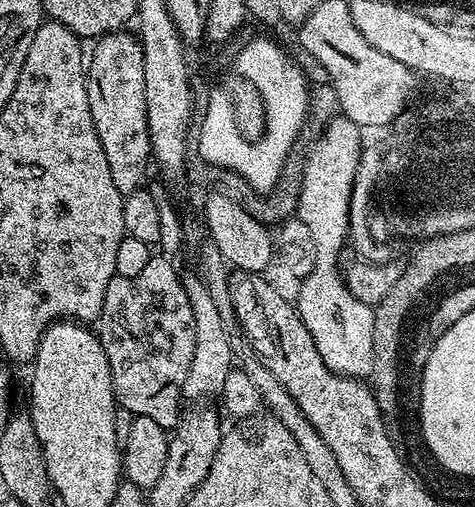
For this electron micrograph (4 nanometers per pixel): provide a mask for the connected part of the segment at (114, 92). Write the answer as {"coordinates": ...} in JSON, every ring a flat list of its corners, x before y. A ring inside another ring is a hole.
{"coordinates":[[118,30,100,37,93,48,93,56,87,60,87,83,89,86,89,105,103,154,107,154,107,166,111,166,111,178,119,186,122,194,128,194,146,183,145,171,151,168,153,147,149,141,147,110,145,109,145,87,143,86,143,46,136,35]]}

